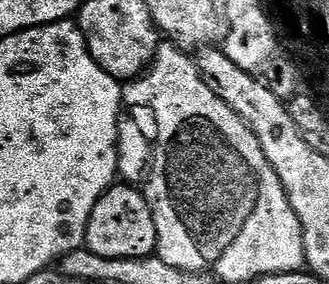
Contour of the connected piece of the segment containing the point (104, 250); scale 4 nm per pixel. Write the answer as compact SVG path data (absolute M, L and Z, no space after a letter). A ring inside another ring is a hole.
M114 184L94 204L84 246L103 258L151 258L156 254L156 225L145 191L131 184Z

